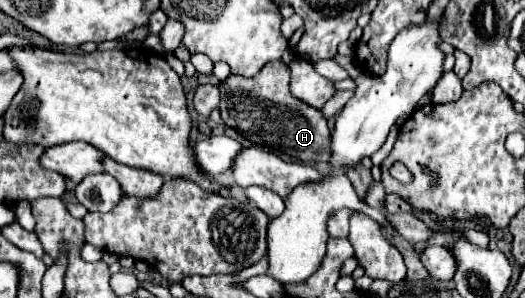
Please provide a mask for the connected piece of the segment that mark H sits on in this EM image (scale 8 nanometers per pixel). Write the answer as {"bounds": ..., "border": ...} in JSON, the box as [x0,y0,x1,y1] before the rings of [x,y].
{"bounds":[219,60,329,162],"border":[[[281,60],[263,66],[253,78],[231,74],[219,84],[219,112],[223,122],[263,150],[301,162],[329,162],[329,128],[321,110],[291,94],[291,70]]]}

